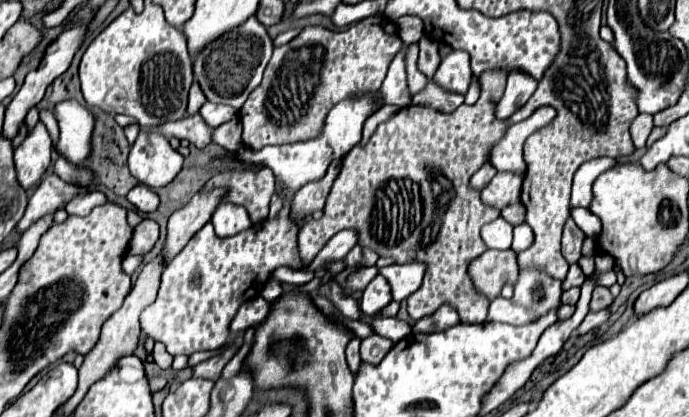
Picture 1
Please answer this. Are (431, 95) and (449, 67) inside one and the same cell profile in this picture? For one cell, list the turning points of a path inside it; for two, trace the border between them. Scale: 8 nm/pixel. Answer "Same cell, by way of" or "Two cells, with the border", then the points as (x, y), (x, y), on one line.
Two cells, with the border (431, 80), (432, 82), (435, 82), (440, 88), (443, 88), (448, 92), (464, 95)

